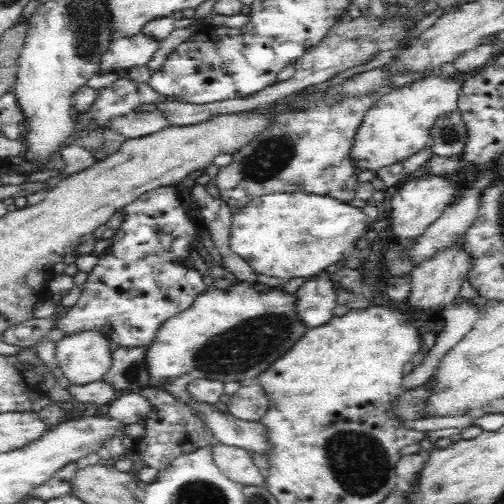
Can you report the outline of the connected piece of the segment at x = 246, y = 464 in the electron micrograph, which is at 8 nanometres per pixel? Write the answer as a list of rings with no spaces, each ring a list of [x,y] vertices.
[[[220,442],[212,450],[214,464],[226,475],[230,481],[240,486],[266,485],[266,476],[254,463],[254,457],[249,450],[226,446]]]

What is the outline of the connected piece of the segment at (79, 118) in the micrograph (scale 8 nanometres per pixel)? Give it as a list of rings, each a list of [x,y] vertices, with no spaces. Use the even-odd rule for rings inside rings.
[[[127,75],[96,92],[88,110],[72,112],[73,129],[67,138],[76,138],[82,130],[106,127],[112,116],[124,116],[143,104],[165,101],[149,83],[132,81]]]

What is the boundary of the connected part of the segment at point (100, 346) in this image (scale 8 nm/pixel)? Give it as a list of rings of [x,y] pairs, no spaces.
[[[96,329],[65,336],[56,344],[56,364],[72,384],[102,380],[112,366],[113,341]]]

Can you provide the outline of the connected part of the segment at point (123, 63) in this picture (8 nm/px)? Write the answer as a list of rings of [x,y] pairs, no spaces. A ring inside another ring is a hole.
[[[140,31],[129,37],[118,37],[112,40],[111,47],[104,54],[102,66],[97,74],[122,72],[133,66],[144,66],[152,60],[154,52],[162,46],[162,41]]]

